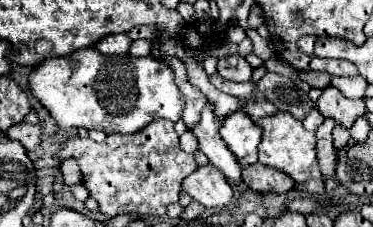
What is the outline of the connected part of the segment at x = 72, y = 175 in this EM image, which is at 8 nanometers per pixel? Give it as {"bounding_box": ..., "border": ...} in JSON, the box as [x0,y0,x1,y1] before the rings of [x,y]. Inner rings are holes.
{"bounding_box":[60,159,82,185],"border":[[[64,159],[62,165],[60,165],[60,171],[64,175],[64,183],[66,185],[74,185],[74,183],[80,183],[82,181],[80,169],[78,169],[76,161],[72,161],[72,159]]]}

